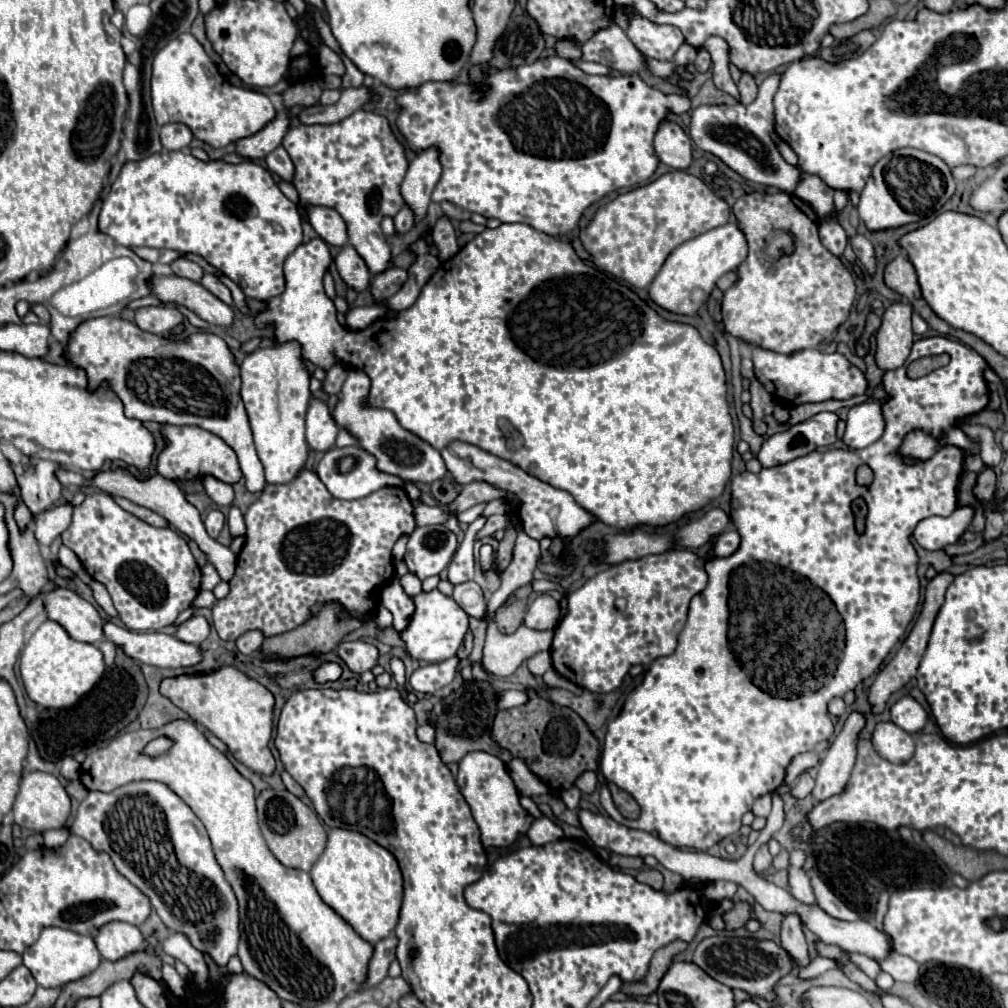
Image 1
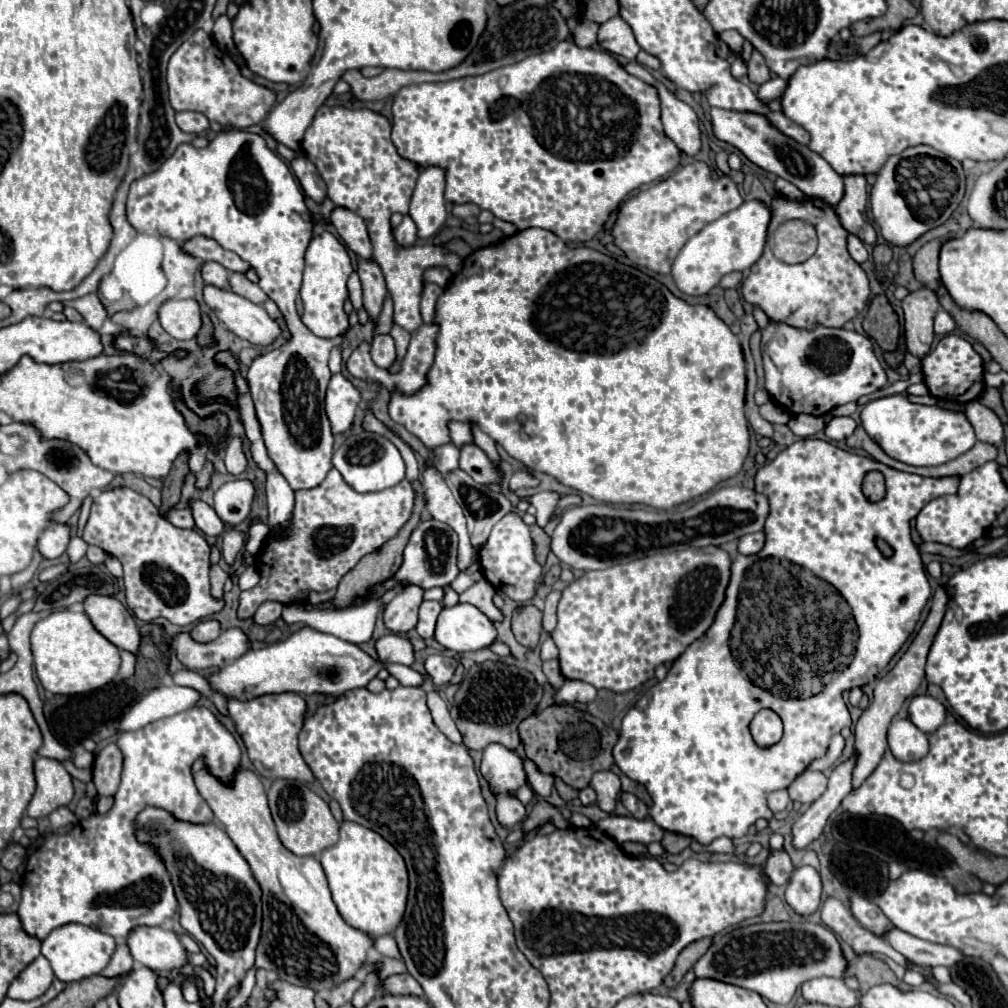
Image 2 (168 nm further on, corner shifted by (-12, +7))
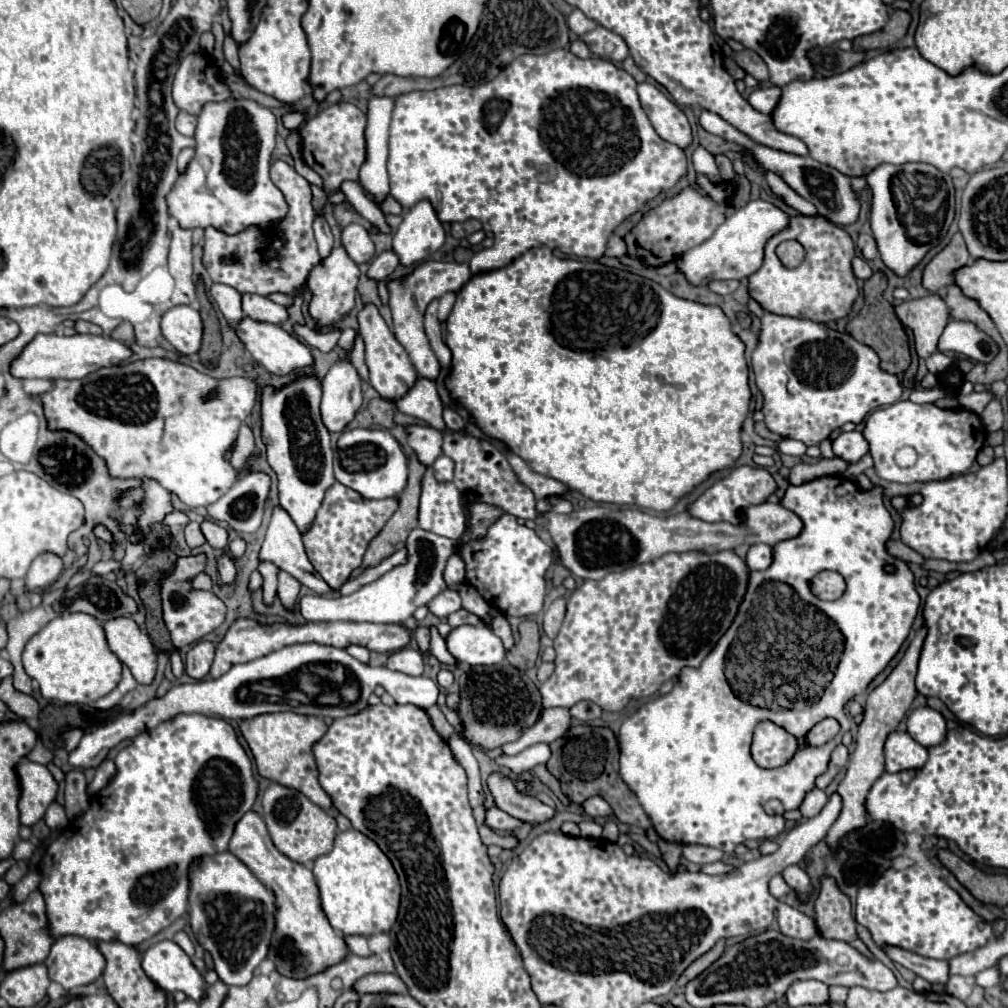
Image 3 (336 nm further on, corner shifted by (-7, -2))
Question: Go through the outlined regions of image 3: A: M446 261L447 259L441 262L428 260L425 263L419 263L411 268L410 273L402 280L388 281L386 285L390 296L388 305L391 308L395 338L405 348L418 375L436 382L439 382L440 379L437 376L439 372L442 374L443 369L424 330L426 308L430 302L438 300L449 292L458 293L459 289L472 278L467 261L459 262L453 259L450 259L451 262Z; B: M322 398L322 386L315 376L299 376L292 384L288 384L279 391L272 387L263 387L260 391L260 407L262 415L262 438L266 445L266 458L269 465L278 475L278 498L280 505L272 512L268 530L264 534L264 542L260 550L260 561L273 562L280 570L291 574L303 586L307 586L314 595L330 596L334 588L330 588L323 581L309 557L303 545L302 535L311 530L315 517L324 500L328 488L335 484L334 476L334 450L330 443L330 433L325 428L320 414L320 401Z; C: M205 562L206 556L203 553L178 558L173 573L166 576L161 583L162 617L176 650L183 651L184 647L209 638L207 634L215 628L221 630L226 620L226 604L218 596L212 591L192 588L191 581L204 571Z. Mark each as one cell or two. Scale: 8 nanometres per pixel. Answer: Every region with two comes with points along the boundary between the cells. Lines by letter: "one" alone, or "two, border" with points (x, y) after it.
A: one
B: two, border (280, 504), (280, 507), (302, 534)
C: one

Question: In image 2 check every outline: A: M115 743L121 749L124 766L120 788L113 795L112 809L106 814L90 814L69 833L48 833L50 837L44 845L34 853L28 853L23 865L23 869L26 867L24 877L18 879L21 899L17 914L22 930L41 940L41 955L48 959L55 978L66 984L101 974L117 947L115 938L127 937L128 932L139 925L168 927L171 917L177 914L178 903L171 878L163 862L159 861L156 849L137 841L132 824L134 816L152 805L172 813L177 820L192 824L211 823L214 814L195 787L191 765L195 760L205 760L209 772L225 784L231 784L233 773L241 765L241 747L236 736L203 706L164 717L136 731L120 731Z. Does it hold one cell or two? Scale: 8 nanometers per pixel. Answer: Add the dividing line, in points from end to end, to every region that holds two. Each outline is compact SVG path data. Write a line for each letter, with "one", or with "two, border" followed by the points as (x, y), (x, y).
A: two, border (115, 937), (92, 926), (68, 922), (56, 926), (41, 940)

